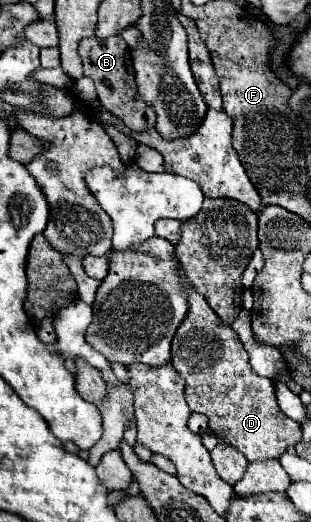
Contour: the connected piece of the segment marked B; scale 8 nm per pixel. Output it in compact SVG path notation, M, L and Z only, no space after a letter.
M96 36L84 38L80 42L80 58L84 62L84 76L94 80L96 90L98 90L98 100L106 110L118 116L134 132L144 132L144 130L154 128L156 112L138 94L130 48L120 36L110 36L104 40Z

